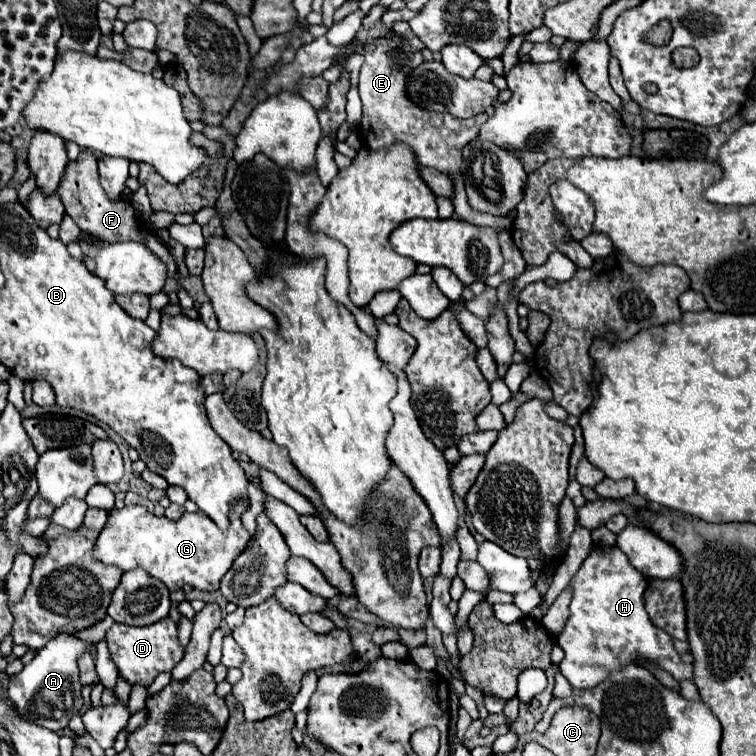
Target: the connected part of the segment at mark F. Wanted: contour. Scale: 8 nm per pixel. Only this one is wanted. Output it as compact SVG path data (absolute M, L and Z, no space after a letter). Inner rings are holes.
M83 150L77 158L77 162L67 164L65 176L57 188L65 212L77 222L77 226L89 234L95 236L101 242L123 242L123 240L133 240L139 244L145 244L145 236L151 232L145 222L137 218L137 212L129 200L111 200L105 190L99 184L99 172L97 172L97 158L93 152Z

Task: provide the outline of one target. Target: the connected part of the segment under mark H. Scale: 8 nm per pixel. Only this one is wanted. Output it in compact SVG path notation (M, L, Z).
M617 546L593 548L569 586L573 600L569 604L567 624L559 634L559 646L565 652L559 668L573 688L595 688L607 680L611 672L639 664L639 660L659 666L677 682L693 680L693 666L679 658L673 638L657 628L645 612L647 578L629 564L625 552Z

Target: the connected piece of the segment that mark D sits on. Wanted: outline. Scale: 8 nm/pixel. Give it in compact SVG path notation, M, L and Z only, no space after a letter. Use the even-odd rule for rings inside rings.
M171 618L159 620L157 624L151 624L145 628L113 624L107 636L107 644L109 644L109 652L111 652L113 662L117 664L119 674L127 678L131 684L141 682L149 686L159 672L171 672L173 666L183 656L183 648L177 640L177 624Z

